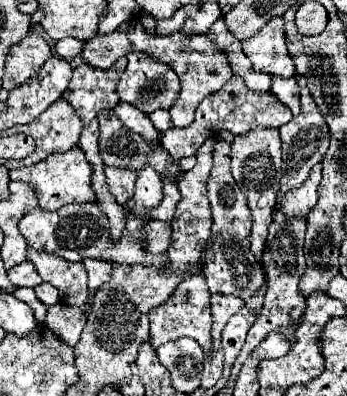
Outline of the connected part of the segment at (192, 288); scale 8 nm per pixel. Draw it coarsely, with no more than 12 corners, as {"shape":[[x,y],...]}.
{"shape":[[182,281],[150,311],[150,345],[192,337],[210,351],[210,291]]}

